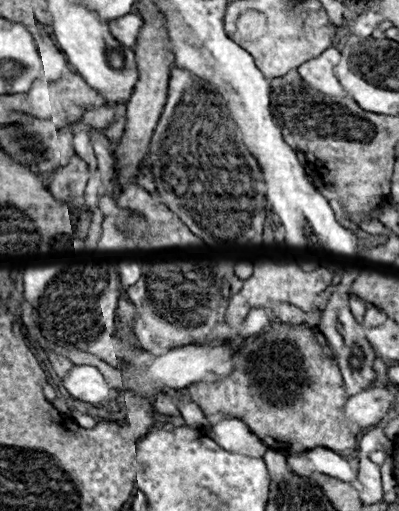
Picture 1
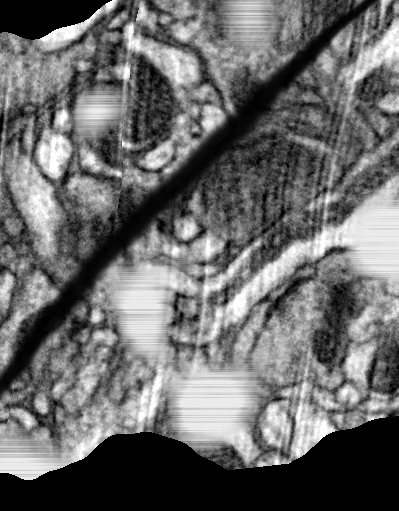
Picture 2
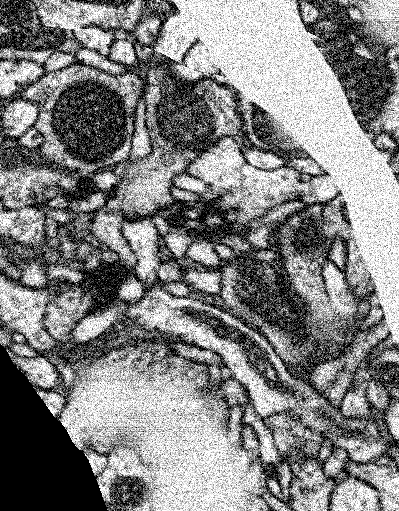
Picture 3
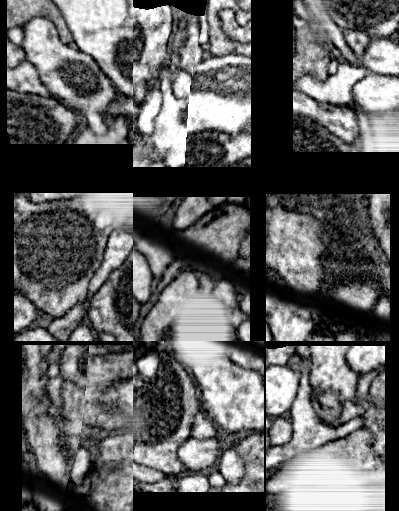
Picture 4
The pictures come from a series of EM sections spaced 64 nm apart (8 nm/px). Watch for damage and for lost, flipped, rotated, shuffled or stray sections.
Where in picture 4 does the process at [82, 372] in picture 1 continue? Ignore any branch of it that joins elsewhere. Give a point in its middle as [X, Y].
[384, 57]

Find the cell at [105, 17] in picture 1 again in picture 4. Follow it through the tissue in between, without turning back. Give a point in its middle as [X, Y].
[279, 385]

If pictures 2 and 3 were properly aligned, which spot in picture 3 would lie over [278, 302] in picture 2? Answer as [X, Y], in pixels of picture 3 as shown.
[171, 356]

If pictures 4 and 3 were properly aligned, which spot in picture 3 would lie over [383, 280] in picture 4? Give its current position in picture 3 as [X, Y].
[232, 308]

